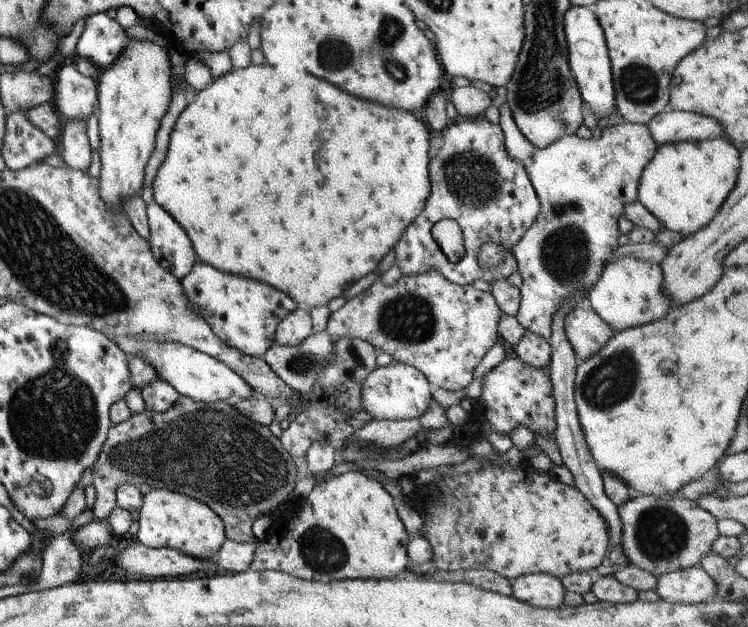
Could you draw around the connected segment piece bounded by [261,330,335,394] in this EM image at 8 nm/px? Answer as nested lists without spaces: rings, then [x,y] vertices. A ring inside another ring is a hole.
[[[327,331],[311,334],[305,337],[298,345],[286,347],[281,345],[271,345],[261,359],[263,362],[294,392],[305,394],[316,383],[317,375],[320,375],[322,366],[332,359],[332,342],[335,341]]]

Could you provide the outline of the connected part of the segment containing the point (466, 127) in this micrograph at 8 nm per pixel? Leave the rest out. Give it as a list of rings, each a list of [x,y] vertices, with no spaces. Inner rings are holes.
[[[484,116],[459,118],[450,121],[440,131],[430,133],[431,157],[428,162],[430,188],[421,212],[405,227],[403,234],[392,248],[393,264],[397,265],[402,276],[415,276],[429,269],[437,269],[449,282],[458,285],[470,285],[475,280],[492,283],[507,280],[517,272],[516,262],[510,248],[517,244],[521,235],[529,228],[538,215],[540,204],[527,178],[523,165],[507,154],[504,136],[500,126],[489,122]],[[453,219],[459,226],[464,253],[457,262],[449,262],[443,251],[431,236],[431,227],[437,221]],[[486,242],[499,243],[505,247],[504,261],[494,269],[482,269],[476,261],[479,247]]]

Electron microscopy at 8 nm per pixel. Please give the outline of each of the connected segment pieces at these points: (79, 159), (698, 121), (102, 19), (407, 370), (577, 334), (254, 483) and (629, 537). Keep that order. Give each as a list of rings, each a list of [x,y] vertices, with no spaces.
[[[67,119],[62,123],[57,152],[67,167],[85,172],[91,164],[86,122],[83,119]]]
[[[663,110],[646,124],[656,146],[681,141],[704,141],[723,137],[722,124],[713,117],[689,111]]]
[[[97,13],[85,19],[74,51],[76,56],[90,60],[103,70],[116,61],[130,40],[115,19]]]
[[[393,360],[393,363],[375,367],[360,384],[361,406],[373,419],[419,418],[430,406],[431,395],[427,379],[416,368]]]
[[[577,305],[564,317],[562,324],[574,356],[583,360],[597,354],[615,332],[588,305]]]
[[[179,395],[176,402],[163,412],[155,414],[144,408],[139,413],[130,414],[123,422],[111,424],[91,470],[96,499],[90,511],[93,518],[105,522],[116,506],[114,490],[119,483],[147,484],[151,489],[167,489],[200,500],[221,519],[225,538],[248,543],[254,538],[252,522],[259,515],[271,514],[287,504],[286,498],[298,481],[291,457],[265,425],[249,420],[232,405],[232,400],[204,403]]]
[[[632,494],[616,509],[622,554],[629,564],[654,577],[697,565],[719,536],[716,518],[689,499]]]

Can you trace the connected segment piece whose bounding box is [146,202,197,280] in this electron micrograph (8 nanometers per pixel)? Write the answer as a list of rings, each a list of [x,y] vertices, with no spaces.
[[[154,202],[146,205],[146,217],[152,257],[177,280],[183,278],[197,260],[186,232]]]

